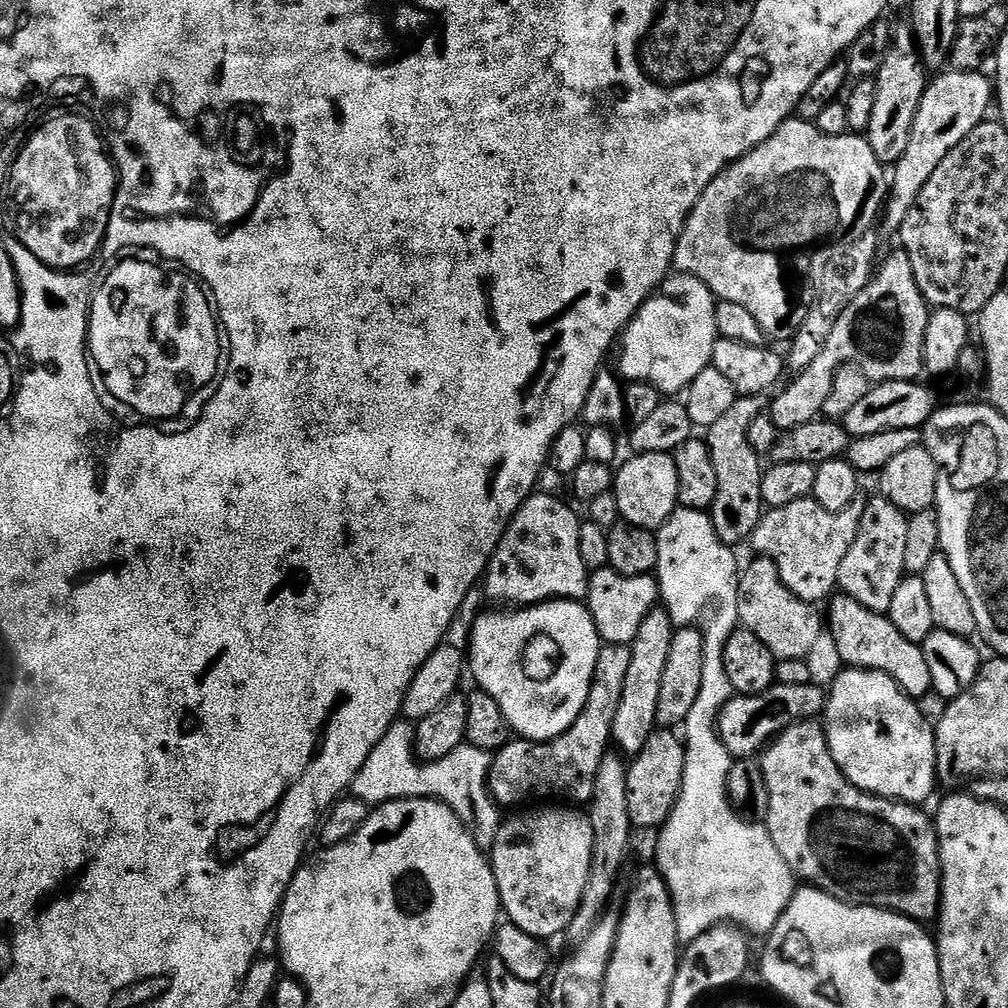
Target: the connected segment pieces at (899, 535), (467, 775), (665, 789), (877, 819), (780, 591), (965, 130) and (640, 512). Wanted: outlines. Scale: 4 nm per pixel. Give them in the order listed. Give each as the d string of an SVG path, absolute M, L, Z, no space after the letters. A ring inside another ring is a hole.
M873 496L873 500L869 499L864 505L854 546L850 546L846 558L842 558L842 566L838 569L838 588L843 595L866 606L866 610L886 614L890 610L890 601L894 599L894 590L898 590L898 582L902 582L906 575L904 567L909 513L898 510L898 506L894 506L894 502L885 496Z
M403 718L397 719L396 723L390 726L390 730L386 730L382 742L378 742L378 746L374 746L374 750L370 750L370 758L366 758L362 770L358 770L358 774L354 778L350 789L351 795L369 806L379 806L391 800L405 798L441 800L446 806L450 806L450 810L454 810L454 814L458 814L462 826L466 826L466 830L474 838L477 846L485 850L491 849L502 823L501 809L493 800L488 789L492 756L465 742L460 745L458 750L454 750L454 754L446 754L446 758L421 762L416 758L415 746L416 734L413 725Z
M657 730L650 734L646 746L642 746L639 754L628 764L626 806L630 810L633 829L656 830L668 821L680 793L685 766L684 741L675 731Z
M799 720L797 724L790 725L786 731L777 736L759 757L758 763L762 774L766 778L766 790L768 791L768 815L766 827L770 838L774 838L774 846L778 846L778 854L786 858L790 870L795 872L797 877L805 885L822 890L834 898L838 898L847 904L866 906L867 908L885 908L888 912L896 912L899 916L909 916L917 922L924 920L935 921L940 914L940 839L936 836L936 825L933 817L928 816L919 807L910 804L901 804L898 800L884 800L880 796L872 796L854 786L844 777L838 762L830 754L828 736L824 733L821 721Z
M757 555L752 559L756 560L743 565L737 582L739 623L755 634L777 660L808 660L820 640L821 609L795 596L782 582L778 566L770 558Z
M944 70L937 80L933 79L922 94L922 102L918 106L918 114L914 114L914 126L910 130L910 143L906 146L906 154L894 165L890 172L890 187L886 203L882 209L882 224L892 234L899 233L902 222L906 222L906 214L922 194L922 186L930 179L930 174L942 163L942 158L970 134L983 124L994 104L994 84L984 77L983 71L958 72Z
M633 455L614 476L614 491L618 498L621 521L639 528L657 530L670 518L678 507L678 466L675 455Z

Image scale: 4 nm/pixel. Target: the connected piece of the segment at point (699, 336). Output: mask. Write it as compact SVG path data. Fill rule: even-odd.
M669 275L624 329L618 344L619 375L628 382L643 380L668 398L683 393L694 378L711 365L718 339L717 303L716 297L698 278Z

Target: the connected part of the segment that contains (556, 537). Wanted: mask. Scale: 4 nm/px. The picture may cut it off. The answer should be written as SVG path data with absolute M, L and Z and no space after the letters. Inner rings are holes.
M543 490L537 491L535 494L525 500L522 507L516 511L514 518L508 523L508 529L502 534L502 538L498 542L498 546L494 550L494 554L488 563L488 571L482 577L482 589L492 600L497 600L500 606L531 606L533 604L544 604L548 600L579 600L583 601L588 594L588 577L590 575L588 567L582 562L582 554L578 551L578 530L580 529L581 517L576 517L576 512L568 504L563 504L556 496L547 496Z

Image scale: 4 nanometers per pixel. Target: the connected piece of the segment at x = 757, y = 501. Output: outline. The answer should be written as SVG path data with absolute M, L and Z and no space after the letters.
M740 396L714 426L707 429L706 439L710 458L714 458L714 471L718 473L718 498L714 498L710 509L713 528L718 539L729 546L737 546L749 539L766 511L762 498L764 468L762 457L752 449L748 441L750 422L762 415L761 397Z

